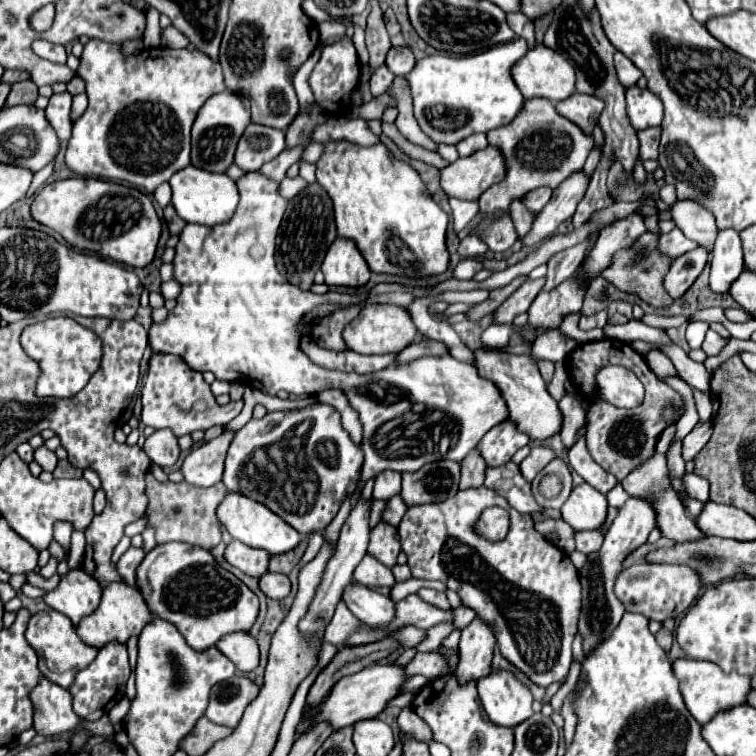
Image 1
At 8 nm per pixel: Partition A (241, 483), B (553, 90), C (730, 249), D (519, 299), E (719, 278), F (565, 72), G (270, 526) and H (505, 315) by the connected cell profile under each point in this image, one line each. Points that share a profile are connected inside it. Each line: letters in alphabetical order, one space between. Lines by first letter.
A
B F
C E
D H
G

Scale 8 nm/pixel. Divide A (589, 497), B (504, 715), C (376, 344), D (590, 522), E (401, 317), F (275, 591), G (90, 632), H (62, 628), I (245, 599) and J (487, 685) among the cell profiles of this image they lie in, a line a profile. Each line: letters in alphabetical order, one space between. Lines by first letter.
A D
B J
C E
F
G
H
I

